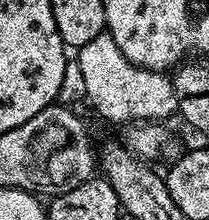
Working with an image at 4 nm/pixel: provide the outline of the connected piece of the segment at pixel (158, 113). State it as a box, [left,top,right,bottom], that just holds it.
[74,31,179,123]

